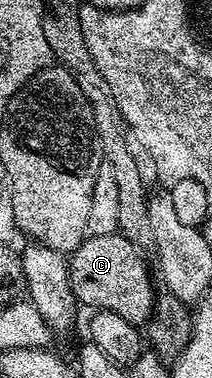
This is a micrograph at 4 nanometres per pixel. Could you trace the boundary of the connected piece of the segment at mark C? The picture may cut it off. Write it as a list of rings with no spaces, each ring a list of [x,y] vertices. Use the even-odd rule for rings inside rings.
[[[88,235],[68,259],[68,276],[77,304],[96,311],[118,313],[126,321],[147,324],[152,316],[157,292],[152,291],[152,275],[144,264],[145,256],[125,235]]]

